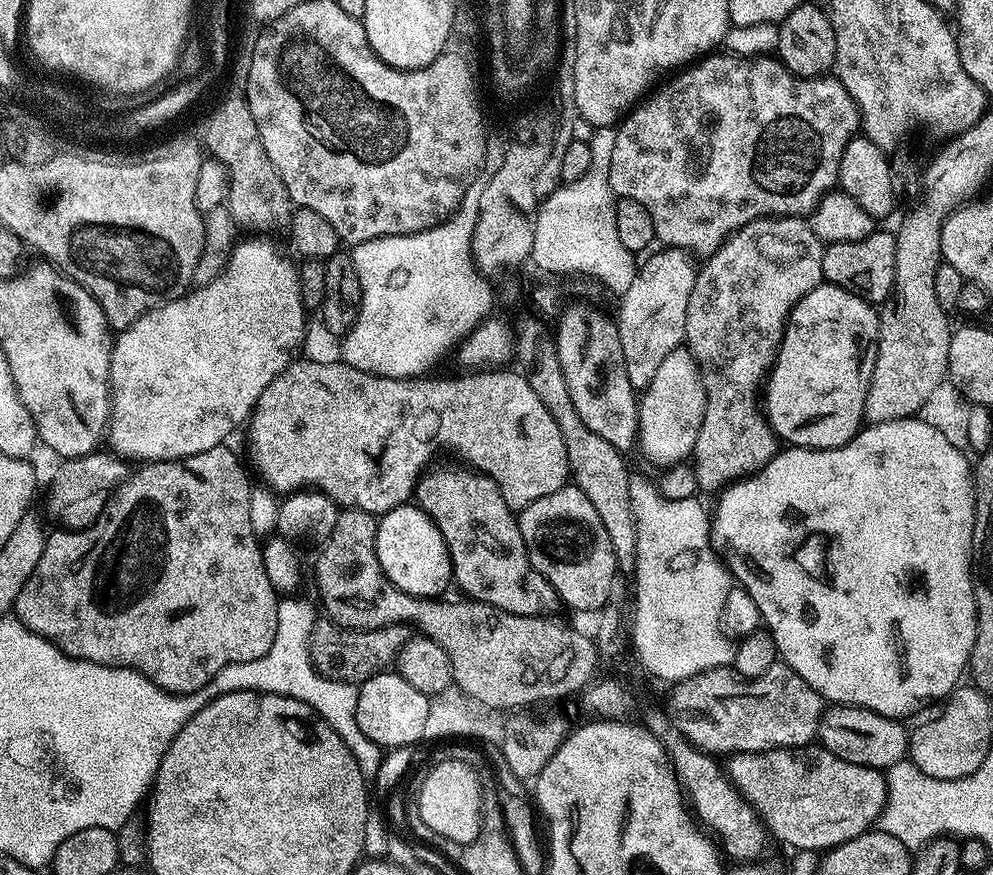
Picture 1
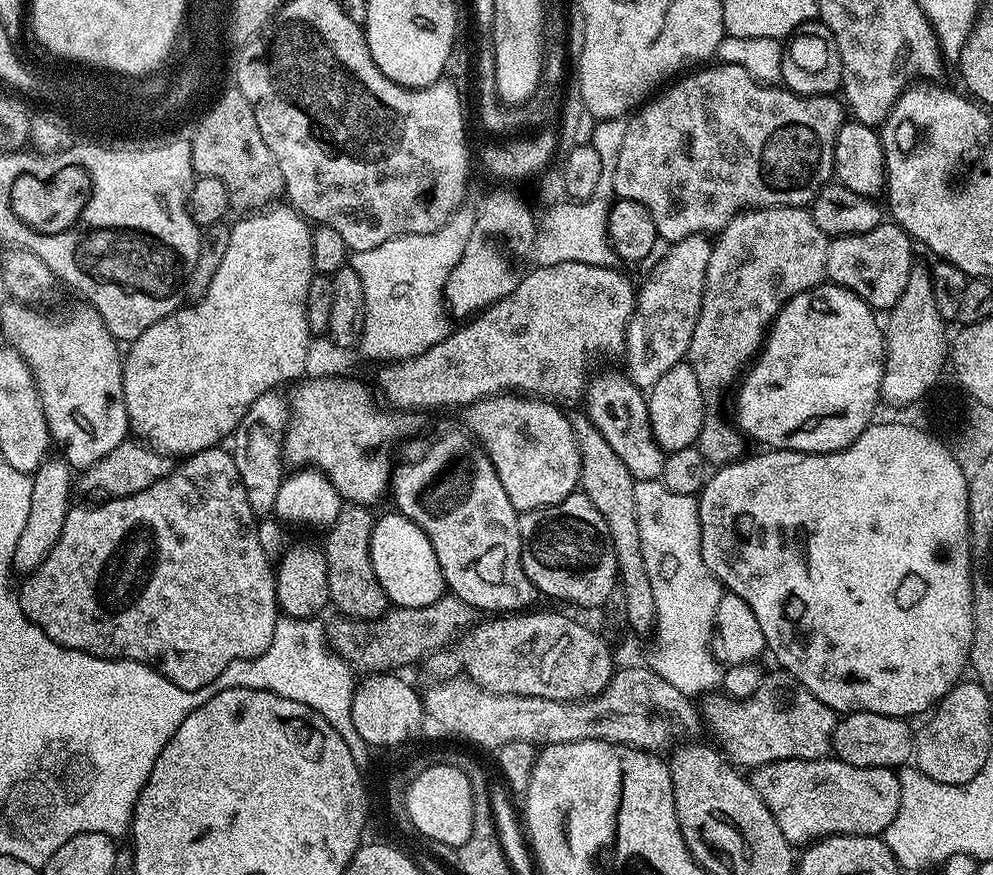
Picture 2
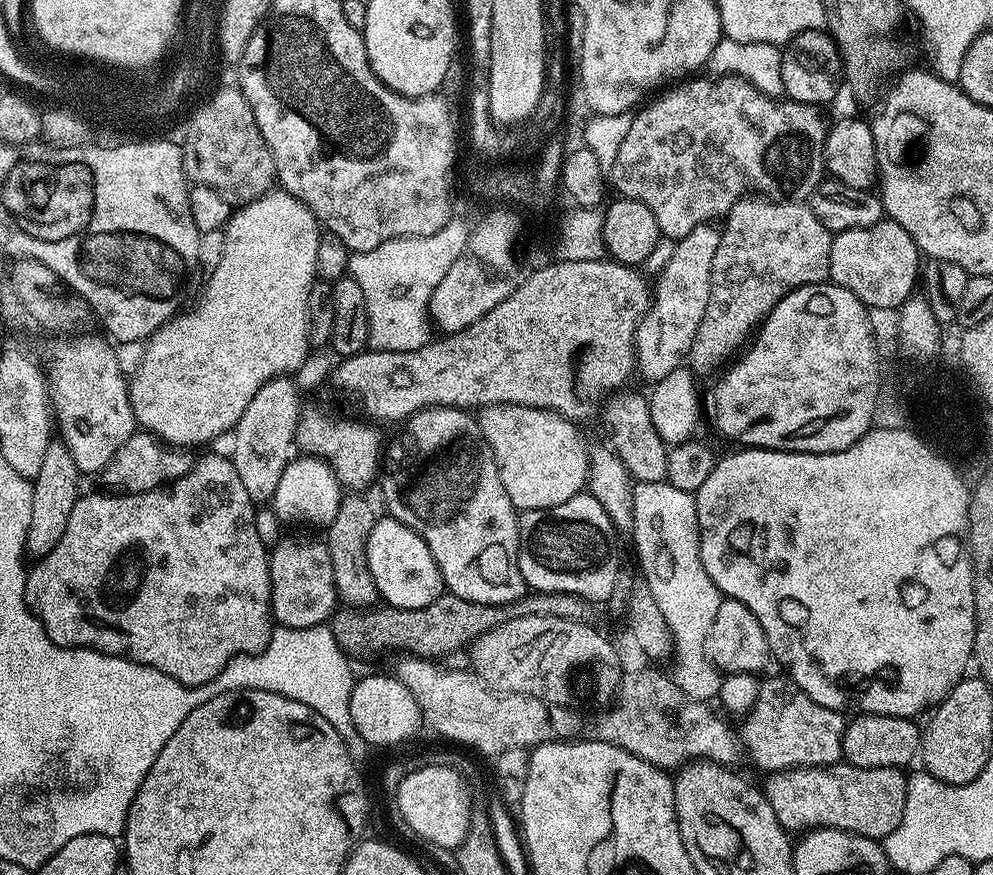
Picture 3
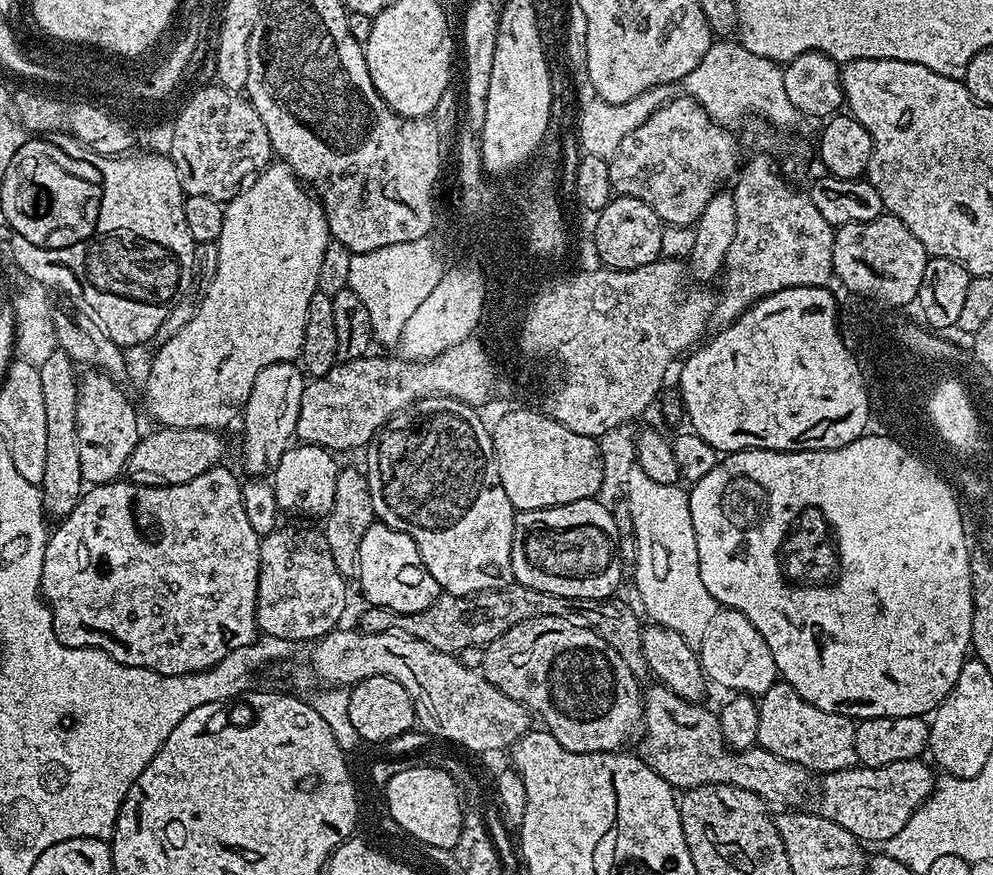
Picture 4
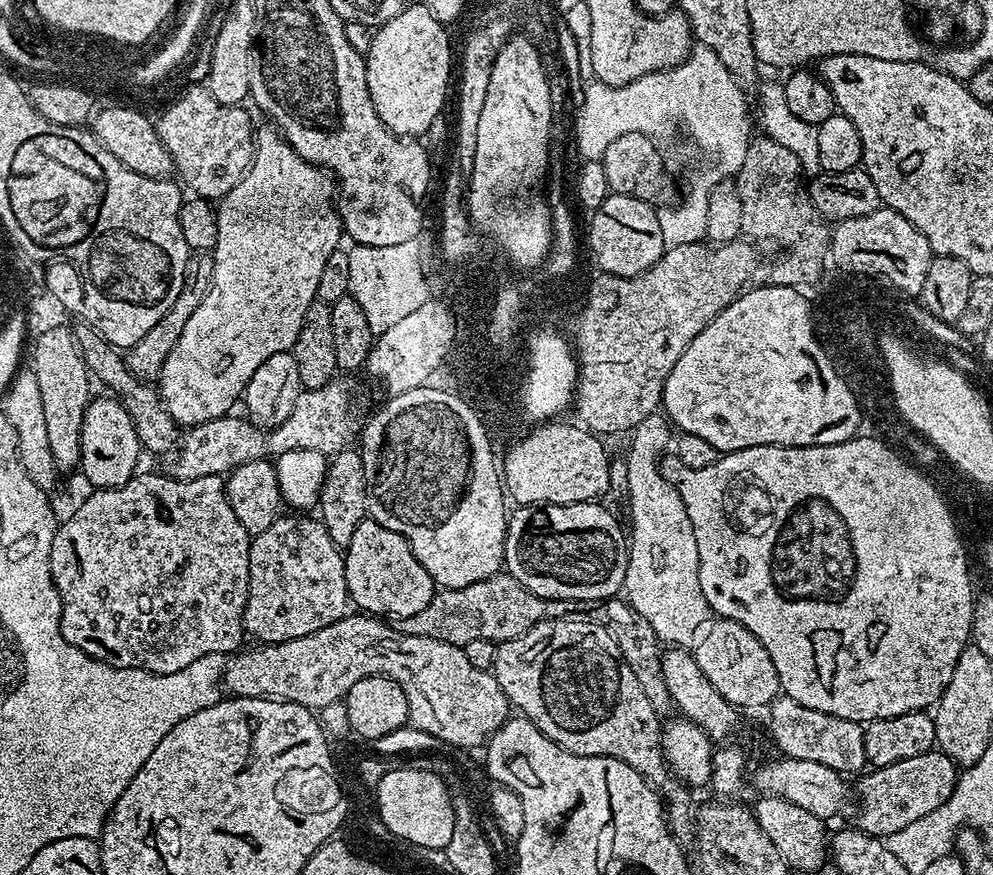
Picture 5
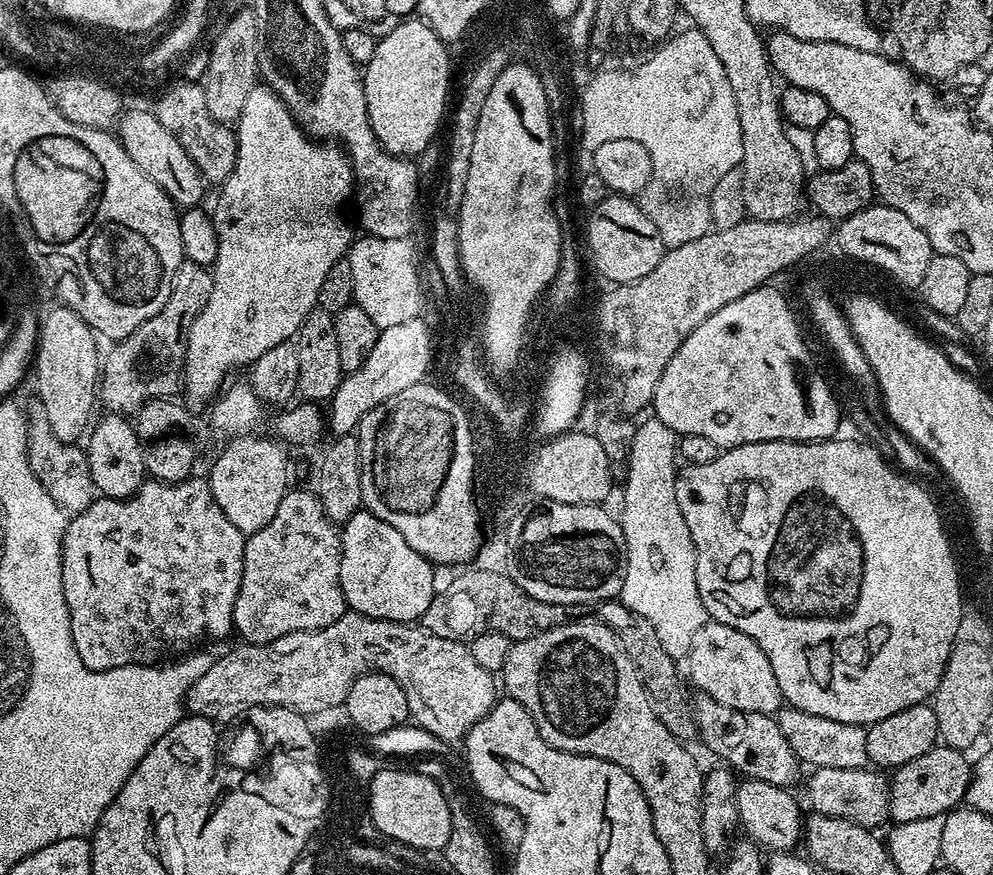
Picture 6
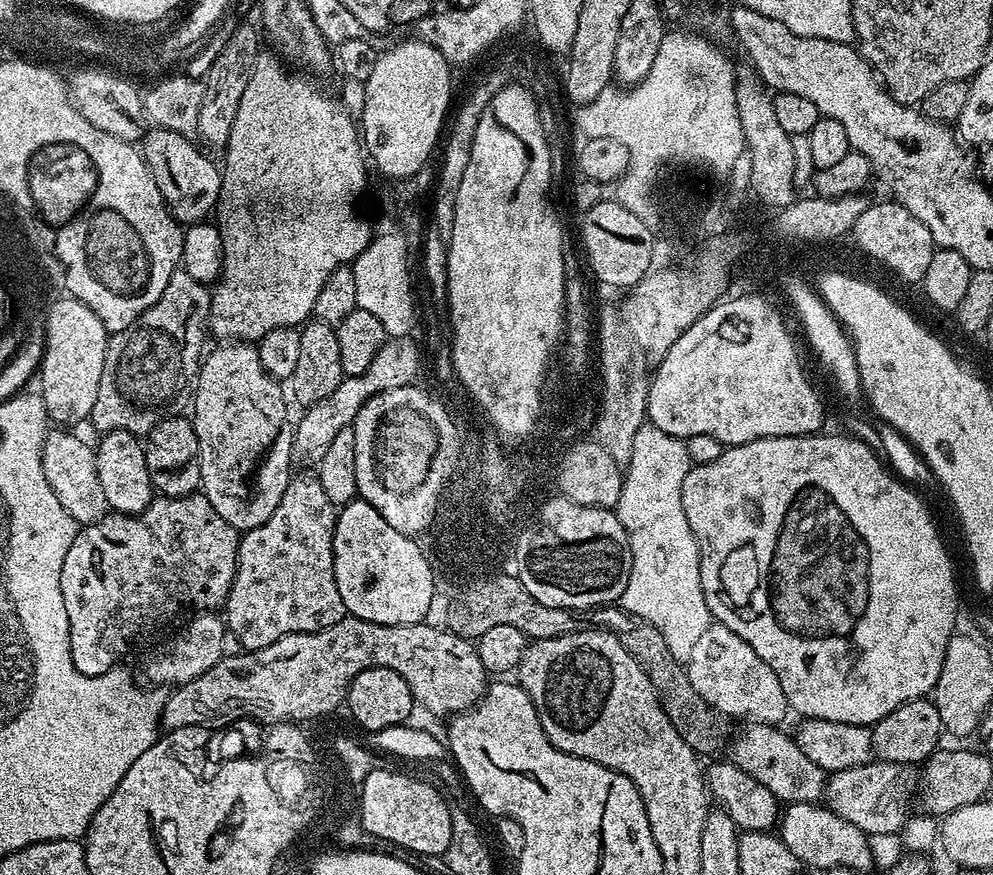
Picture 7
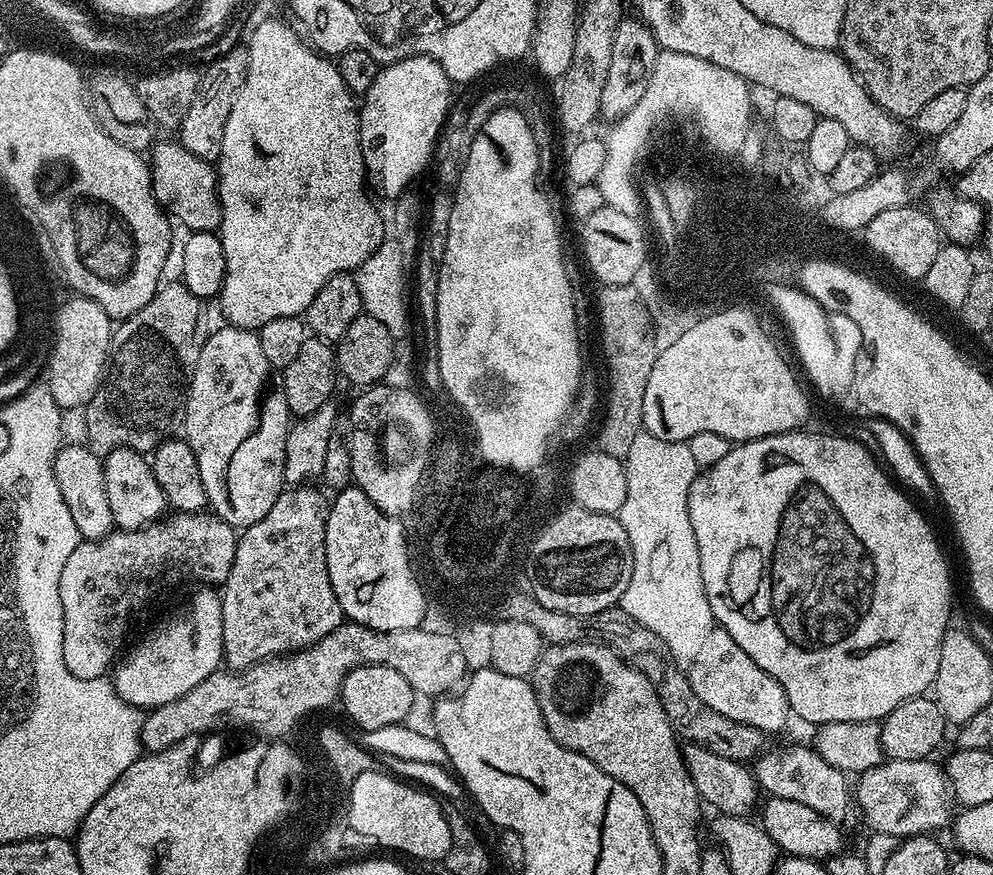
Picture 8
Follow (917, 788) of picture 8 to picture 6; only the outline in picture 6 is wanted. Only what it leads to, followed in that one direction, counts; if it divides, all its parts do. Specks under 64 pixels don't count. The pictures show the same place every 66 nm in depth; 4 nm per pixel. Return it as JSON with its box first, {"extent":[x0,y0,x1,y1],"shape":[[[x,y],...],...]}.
{"extent":[808,768,889,829],"shape":[[[812,768],[808,776],[808,800],[812,803],[811,811],[822,816],[833,816],[843,820],[853,820],[855,824],[861,824],[863,828],[879,829],[883,820],[889,819],[888,815],[888,785],[887,775],[866,768]]]}

